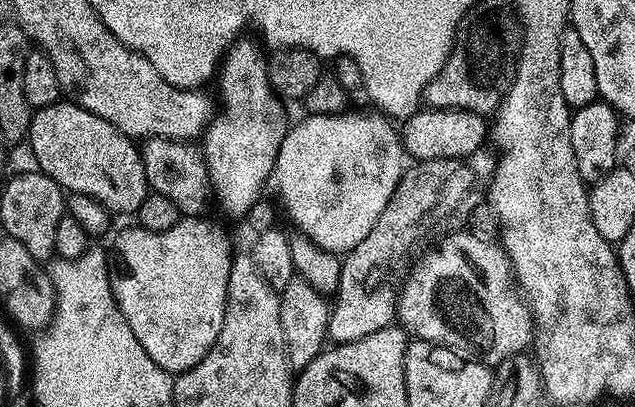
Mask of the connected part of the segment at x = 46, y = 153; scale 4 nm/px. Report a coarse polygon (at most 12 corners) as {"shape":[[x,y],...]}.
{"shape":[[60,100],[35,110],[34,165],[64,191],[134,215],[140,147]]}

